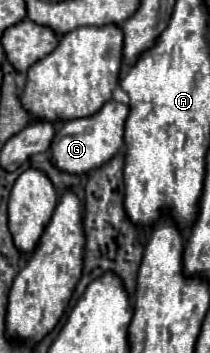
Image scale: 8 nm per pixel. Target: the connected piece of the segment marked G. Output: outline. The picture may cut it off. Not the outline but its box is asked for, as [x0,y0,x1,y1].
[50,101,130,173]

